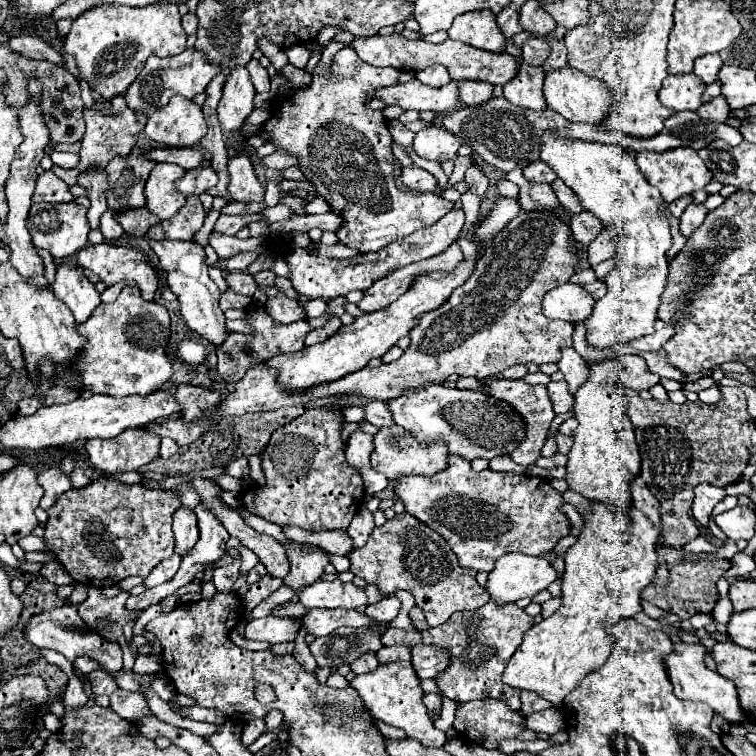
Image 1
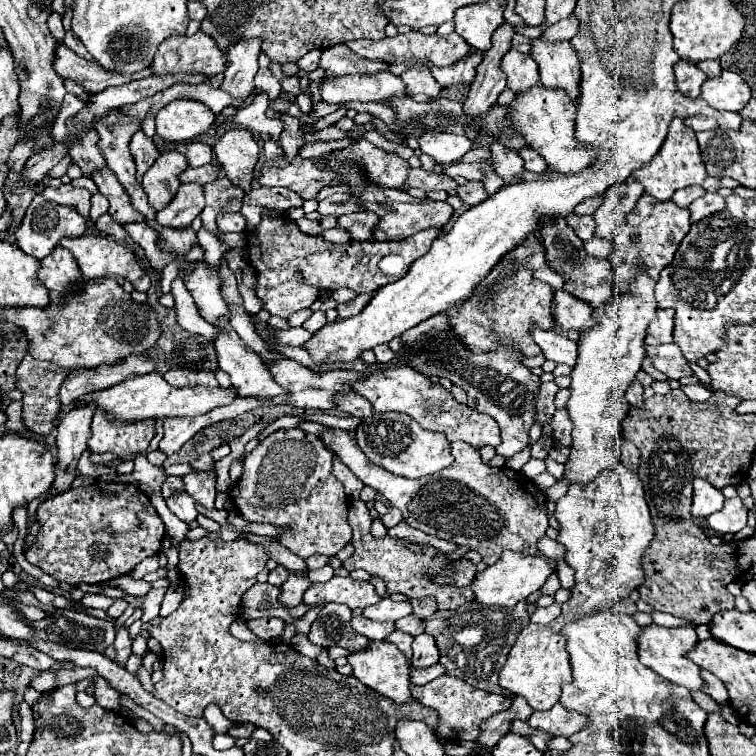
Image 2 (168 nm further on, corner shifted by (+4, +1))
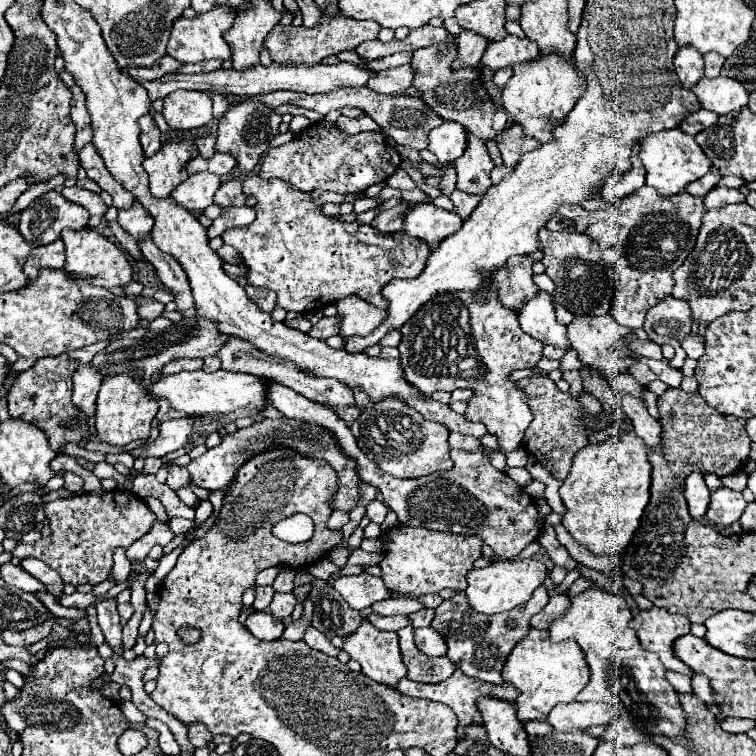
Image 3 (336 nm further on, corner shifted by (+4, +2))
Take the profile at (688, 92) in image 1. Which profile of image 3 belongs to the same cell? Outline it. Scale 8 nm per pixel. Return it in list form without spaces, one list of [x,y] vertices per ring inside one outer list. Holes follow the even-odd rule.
[[[685,47],[675,55],[675,73],[685,89],[693,89],[703,77],[703,55]]]

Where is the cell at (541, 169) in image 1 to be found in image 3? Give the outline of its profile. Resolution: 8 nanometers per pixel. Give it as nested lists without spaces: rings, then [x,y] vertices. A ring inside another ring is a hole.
[[[515,125],[513,129],[509,129],[509,133],[505,133],[505,137],[501,137],[501,155],[503,155],[503,163],[507,167],[515,167],[519,157],[537,149],[541,143],[533,141],[531,137],[525,137],[523,129],[519,125]]]

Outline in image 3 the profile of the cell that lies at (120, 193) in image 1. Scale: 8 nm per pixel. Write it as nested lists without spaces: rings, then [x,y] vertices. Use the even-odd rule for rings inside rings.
[[[143,115],[139,119],[139,125],[141,125],[141,145],[143,145],[143,153],[145,157],[153,157],[159,149],[161,149],[161,131],[159,127],[155,125],[153,117],[151,115]]]

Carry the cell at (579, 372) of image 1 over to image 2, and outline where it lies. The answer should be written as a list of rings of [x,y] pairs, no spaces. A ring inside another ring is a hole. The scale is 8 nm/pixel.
[[[533,326],[531,330],[533,340],[537,342],[537,346],[543,350],[545,358],[557,362],[557,364],[567,364],[567,366],[575,366],[577,360],[577,342],[553,332],[553,330],[541,330],[537,326]]]

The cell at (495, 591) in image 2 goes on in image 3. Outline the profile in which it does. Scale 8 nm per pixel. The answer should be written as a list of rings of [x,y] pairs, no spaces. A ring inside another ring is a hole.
[[[533,557],[515,561],[495,561],[483,569],[471,569],[467,573],[469,587],[465,589],[465,595],[475,611],[493,615],[527,603],[531,599],[531,593],[545,581],[545,577],[547,577],[547,567]]]

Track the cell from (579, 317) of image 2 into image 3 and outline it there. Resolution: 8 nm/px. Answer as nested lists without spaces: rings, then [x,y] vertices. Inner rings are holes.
[[[611,313],[607,315],[601,315],[601,317],[595,317],[595,315],[581,315],[581,317],[575,317],[569,325],[567,325],[567,339],[571,343],[571,347],[579,353],[579,359],[583,361],[583,365],[589,365],[589,367],[597,367],[601,369],[609,381],[611,381],[611,387],[621,391],[621,393],[633,393],[635,397],[641,397],[643,399],[643,393],[641,393],[641,387],[627,371],[627,365],[621,361],[621,355],[617,351],[611,351],[615,347],[615,343],[625,337],[625,333],[633,332],[638,336],[638,339],[647,340],[647,334],[642,328],[631,329],[619,325]]]

